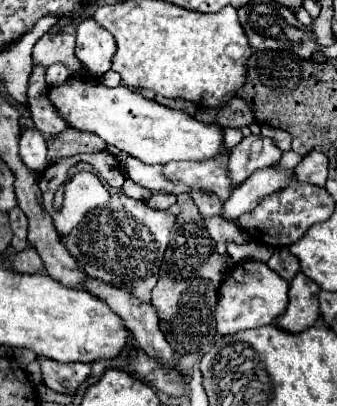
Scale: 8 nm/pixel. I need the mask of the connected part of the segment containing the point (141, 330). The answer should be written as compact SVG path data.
M88 279L88 291L90 291L92 295L96 295L98 299L104 299L104 301L108 303L108 307L110 307L116 315L122 317L124 325L126 325L128 331L134 335L134 341L136 341L138 347L142 347L148 355L162 359L166 365L176 363L176 355L174 355L172 347L168 345L168 341L164 339L164 335L162 335L162 331L160 331L160 327L158 327L156 309L154 309L150 303L144 303L144 301L136 299L134 295L130 295L128 291L116 289L116 287L112 287L112 285L108 285L108 283L102 283L102 281L98 281L98 279Z

